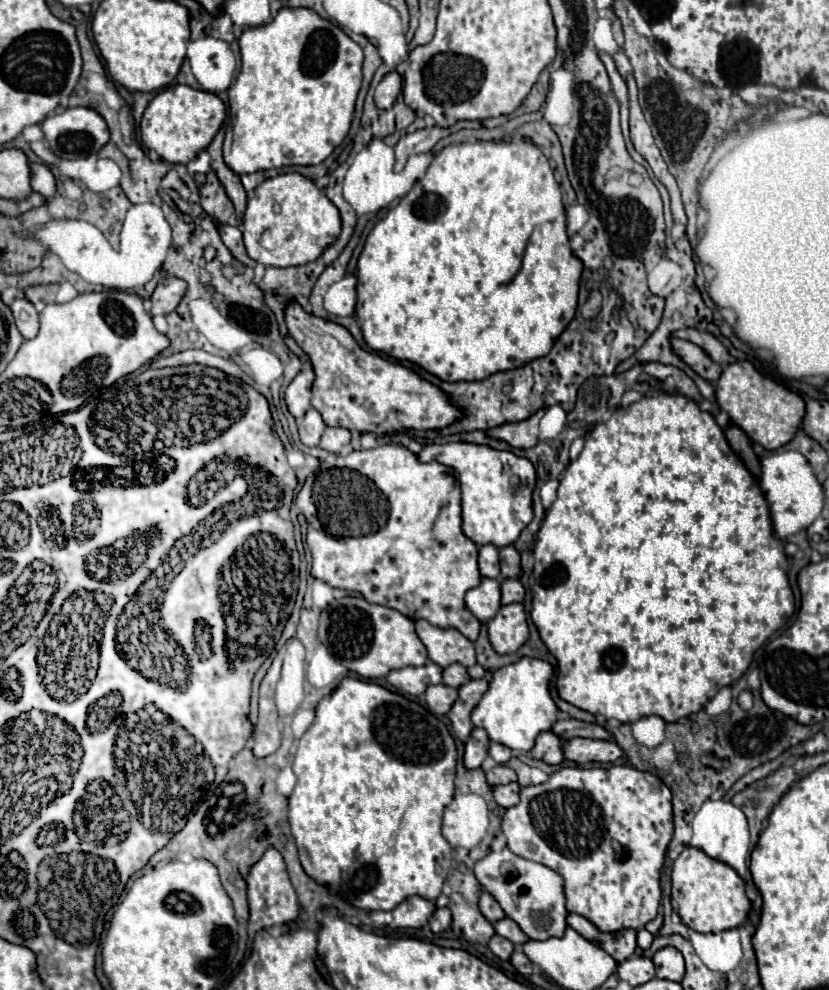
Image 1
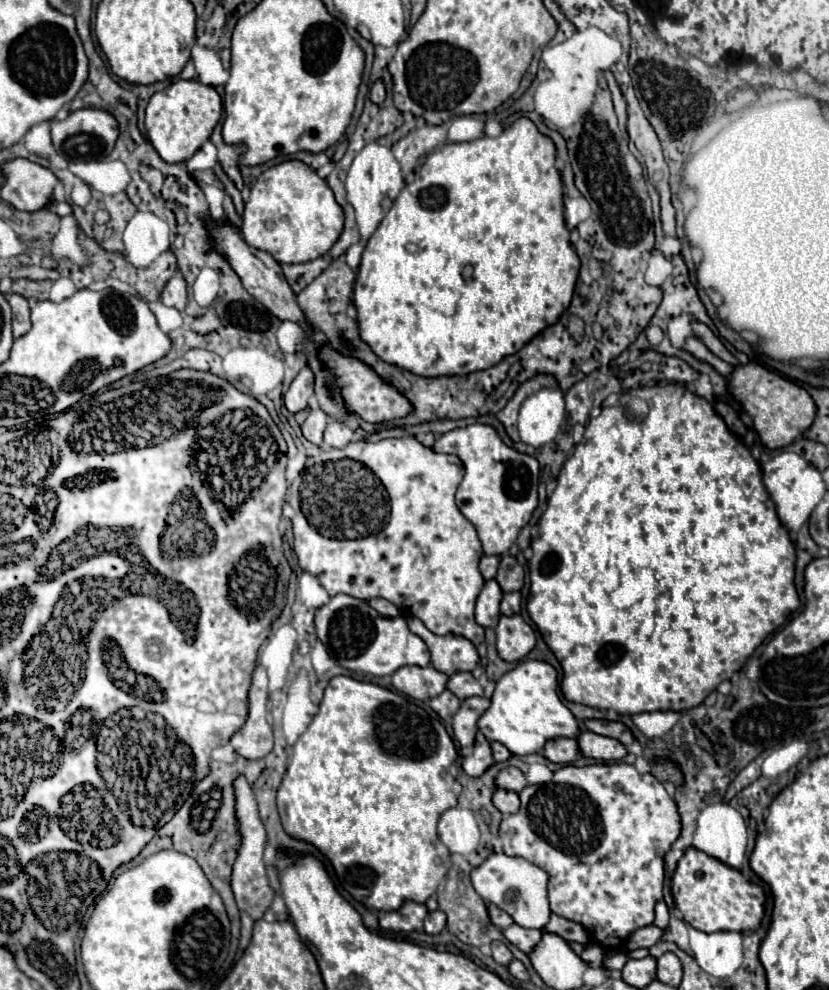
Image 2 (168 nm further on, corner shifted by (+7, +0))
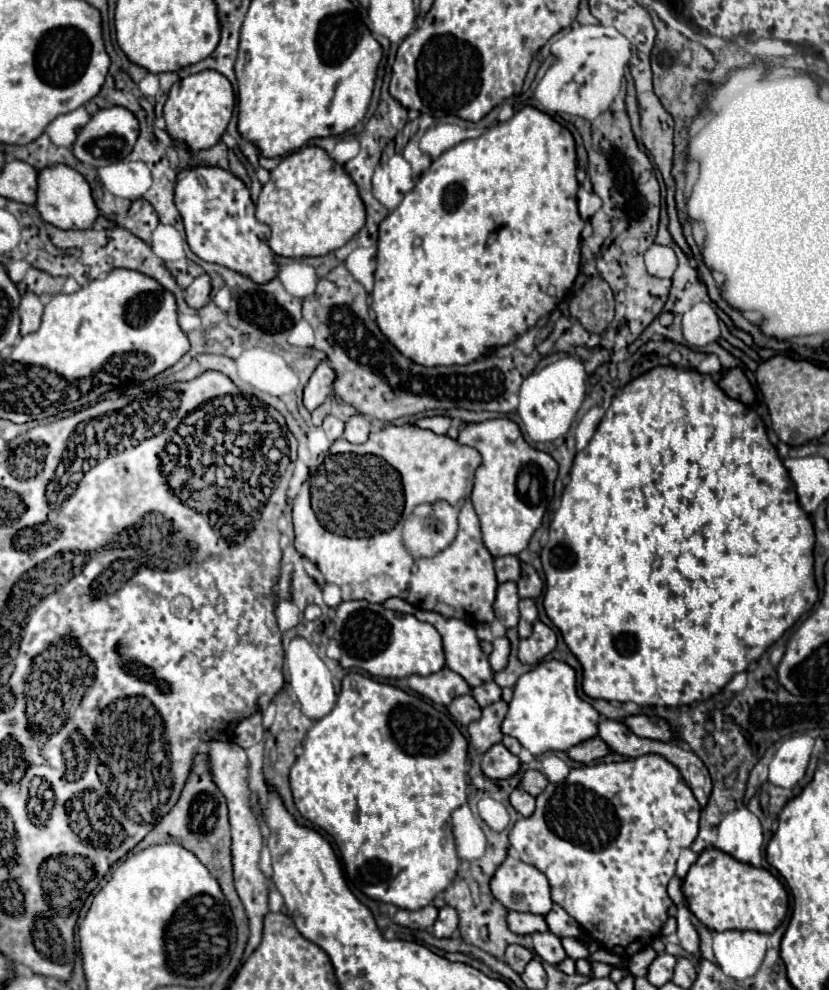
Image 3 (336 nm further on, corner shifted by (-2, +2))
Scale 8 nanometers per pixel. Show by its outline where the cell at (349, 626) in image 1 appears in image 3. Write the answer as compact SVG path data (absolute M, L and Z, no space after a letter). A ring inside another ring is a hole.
M388 598L384 604L372 604L366 600L342 602L334 616L334 640L342 650L342 668L360 668L380 678L408 678L412 674L430 676L440 672L444 668L442 638L432 624L420 622L414 612L416 608L402 598Z

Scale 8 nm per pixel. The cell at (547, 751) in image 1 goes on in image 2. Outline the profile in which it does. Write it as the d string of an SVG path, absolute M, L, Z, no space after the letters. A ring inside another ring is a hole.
M551 738L543 746L543 756L555 764L569 764L579 756L577 740L573 740L573 738Z

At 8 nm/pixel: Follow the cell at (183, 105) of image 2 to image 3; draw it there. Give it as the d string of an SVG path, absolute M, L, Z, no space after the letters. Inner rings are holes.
M202 70L198 74L190 74L178 80L172 86L170 96L164 104L166 130L174 140L184 142L190 150L206 150L216 146L220 136L226 132L226 126L232 118L232 110L234 90L230 80L216 70Z

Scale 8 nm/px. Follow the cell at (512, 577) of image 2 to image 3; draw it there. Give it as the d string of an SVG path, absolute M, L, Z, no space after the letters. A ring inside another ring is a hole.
M522 564L522 576L520 576L520 582L518 582L520 598L536 600L542 594L542 588L544 588L544 584L542 584L538 572L530 564Z

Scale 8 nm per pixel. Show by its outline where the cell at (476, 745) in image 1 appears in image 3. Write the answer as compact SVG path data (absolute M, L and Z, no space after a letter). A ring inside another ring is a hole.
M494 744L486 754L482 754L482 772L492 778L512 778L520 770L520 758L514 756L504 744Z

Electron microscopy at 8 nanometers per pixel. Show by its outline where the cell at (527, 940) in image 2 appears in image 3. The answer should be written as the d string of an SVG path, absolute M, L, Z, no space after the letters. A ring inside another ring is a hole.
M540 932L540 934L532 934L532 944L534 944L534 952L548 964L558 966L560 962L564 962L568 958L566 950L562 948L562 942L556 934L552 932Z

